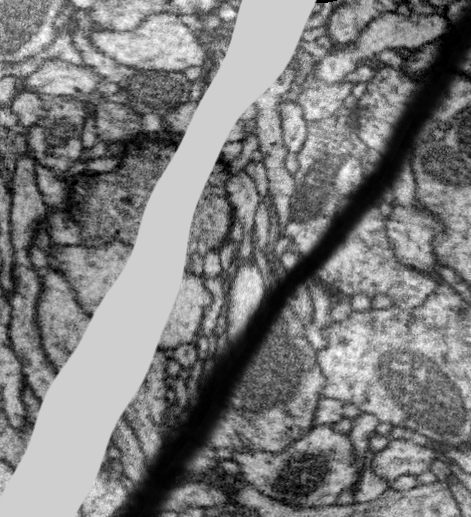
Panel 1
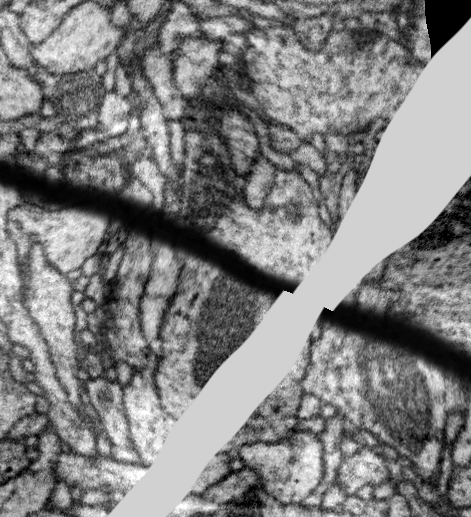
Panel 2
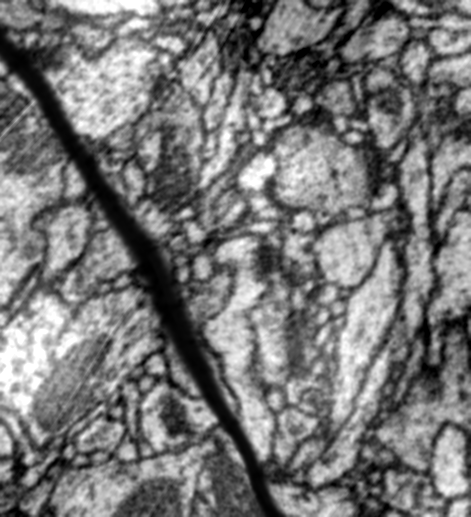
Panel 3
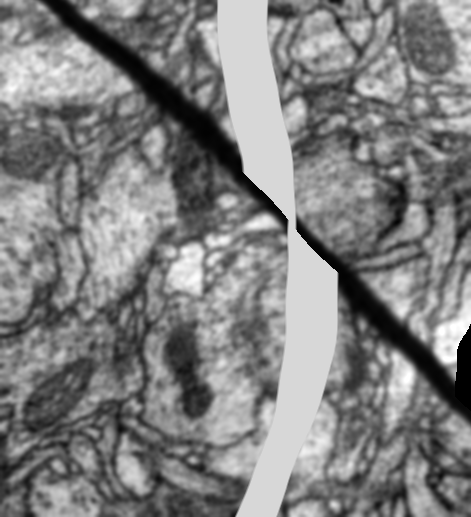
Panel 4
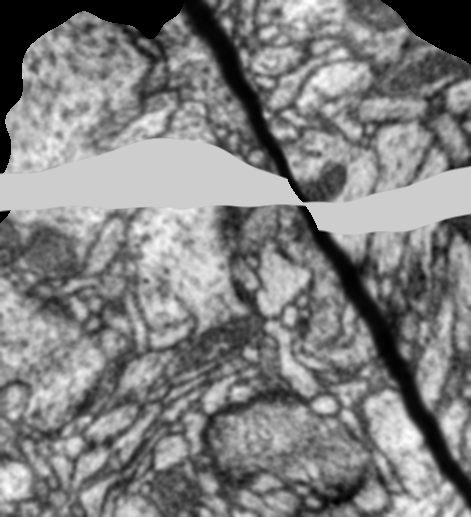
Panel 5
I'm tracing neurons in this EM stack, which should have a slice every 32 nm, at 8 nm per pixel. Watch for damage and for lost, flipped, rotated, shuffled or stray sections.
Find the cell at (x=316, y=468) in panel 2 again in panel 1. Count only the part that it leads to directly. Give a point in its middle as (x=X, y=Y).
(x=314, y=473)

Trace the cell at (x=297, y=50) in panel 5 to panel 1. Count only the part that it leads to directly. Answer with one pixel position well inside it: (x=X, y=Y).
(x=403, y=458)

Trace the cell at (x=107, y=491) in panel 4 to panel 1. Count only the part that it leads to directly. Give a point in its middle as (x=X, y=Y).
(x=370, y=489)

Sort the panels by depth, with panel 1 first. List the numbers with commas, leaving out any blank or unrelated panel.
1, 3, 2, 5, 4

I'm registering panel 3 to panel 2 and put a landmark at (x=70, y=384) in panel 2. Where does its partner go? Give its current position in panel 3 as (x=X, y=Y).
(x=336, y=421)

